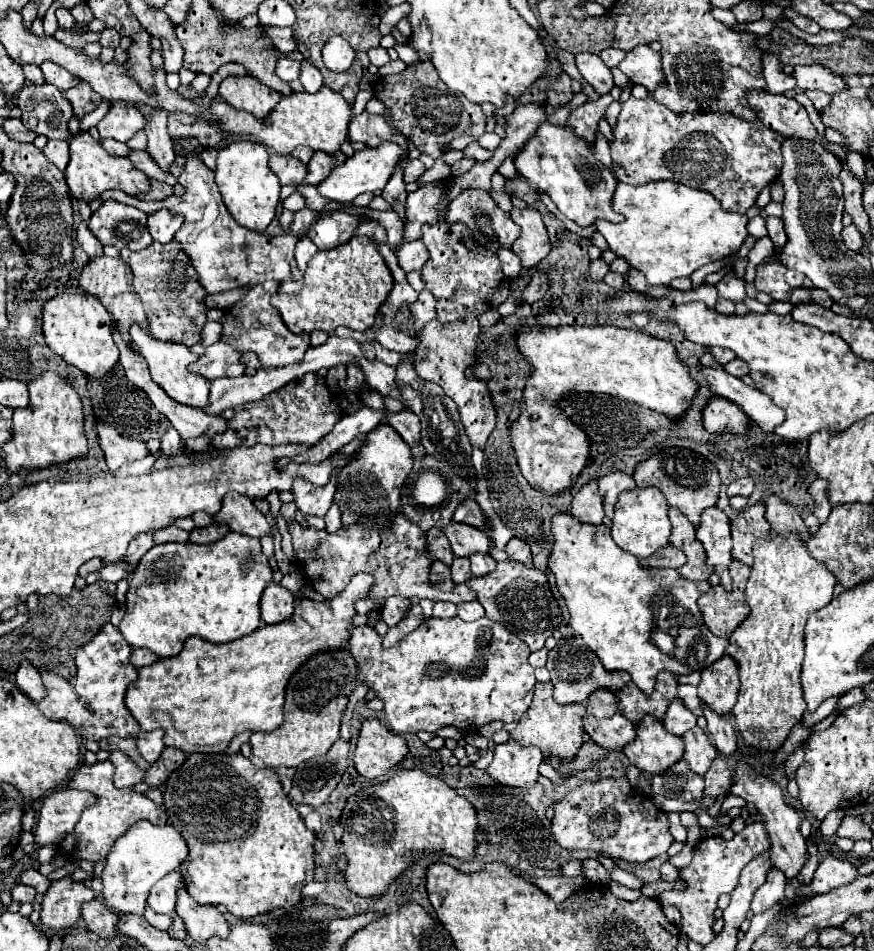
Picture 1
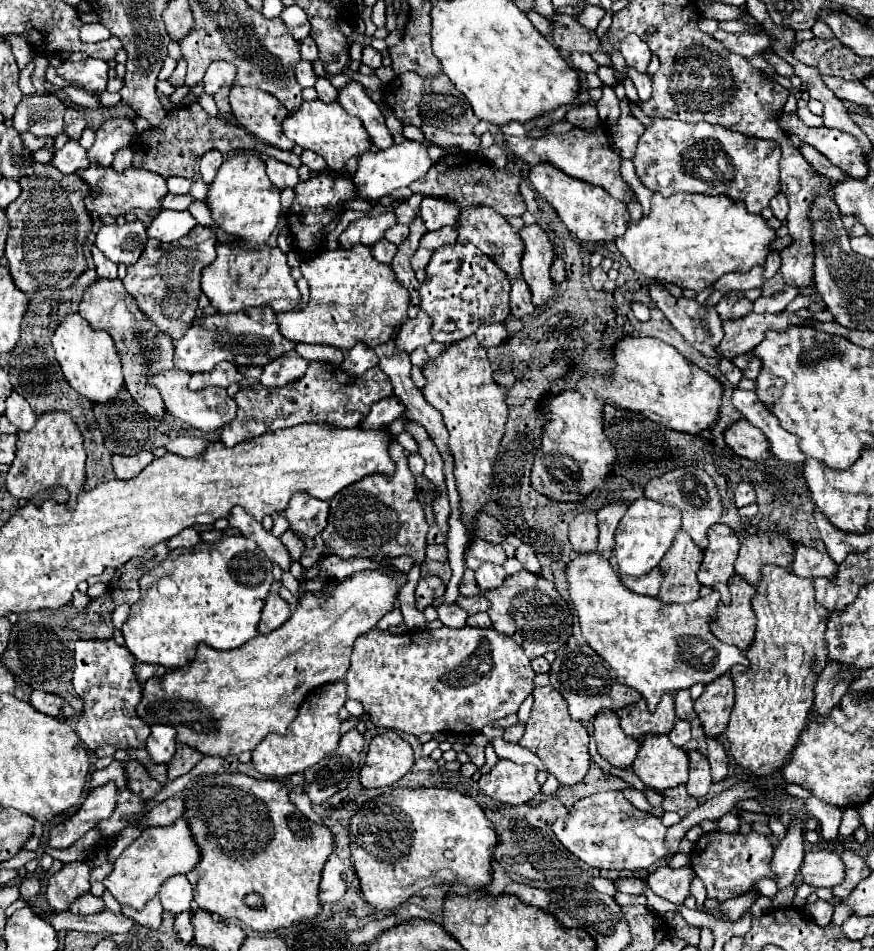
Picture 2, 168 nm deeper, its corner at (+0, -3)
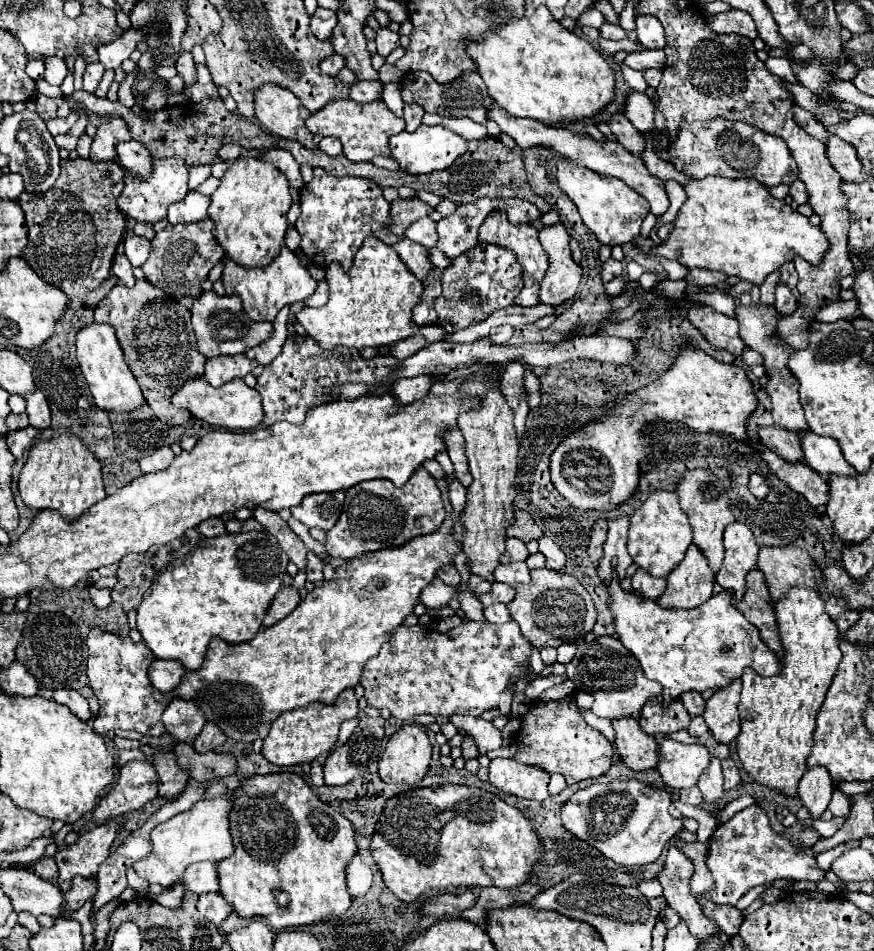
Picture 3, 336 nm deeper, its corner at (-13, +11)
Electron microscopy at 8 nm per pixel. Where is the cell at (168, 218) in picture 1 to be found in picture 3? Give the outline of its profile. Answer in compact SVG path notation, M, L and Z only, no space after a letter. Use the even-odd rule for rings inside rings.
M189 192L185 200L175 202L169 206L169 222L171 224L189 224L189 222L199 222L207 218L207 208L211 200L209 196L203 196L199 192Z

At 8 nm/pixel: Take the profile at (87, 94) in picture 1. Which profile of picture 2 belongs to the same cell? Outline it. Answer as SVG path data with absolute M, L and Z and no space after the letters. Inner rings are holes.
M68 108L64 122L66 122L64 134L68 134L70 138L80 138L82 130L86 128L86 116L80 108Z

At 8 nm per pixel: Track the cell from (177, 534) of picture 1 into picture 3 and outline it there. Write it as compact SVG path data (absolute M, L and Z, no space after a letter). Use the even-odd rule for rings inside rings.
M215 518L215 520L205 520L203 524L199 524L199 532L207 538L213 538L213 536L223 536L227 530L225 530L223 520Z

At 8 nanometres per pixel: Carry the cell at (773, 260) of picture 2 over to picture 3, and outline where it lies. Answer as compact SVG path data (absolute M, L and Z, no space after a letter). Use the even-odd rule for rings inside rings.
M773 272L773 276L769 276L769 278L763 282L763 288L761 288L761 302L763 302L763 304L769 304L769 306L775 304L777 278L779 278L779 272Z

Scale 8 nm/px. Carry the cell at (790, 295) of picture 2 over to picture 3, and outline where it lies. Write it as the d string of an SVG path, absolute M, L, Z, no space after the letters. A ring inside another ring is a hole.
M779 284L777 290L775 290L775 294L777 294L775 310L781 312L781 314L785 314L785 316L791 316L795 312L795 308L797 308L797 298L793 296L793 292L785 284Z

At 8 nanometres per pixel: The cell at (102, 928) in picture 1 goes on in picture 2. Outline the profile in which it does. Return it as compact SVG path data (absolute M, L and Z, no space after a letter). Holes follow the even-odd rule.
M84 894L80 898L76 898L70 906L70 912L72 914L80 914L80 916L90 916L90 914L98 914L98 912L104 912L106 906L104 906L104 900L94 896L94 894Z

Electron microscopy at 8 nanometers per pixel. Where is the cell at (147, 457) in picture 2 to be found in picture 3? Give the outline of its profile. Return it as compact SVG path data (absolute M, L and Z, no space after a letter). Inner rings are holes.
M163 446L163 448L157 448L153 454L145 456L143 460L139 460L139 464L141 464L141 470L149 474L149 472L159 472L159 470L169 468L173 458L175 458L173 450L169 446Z

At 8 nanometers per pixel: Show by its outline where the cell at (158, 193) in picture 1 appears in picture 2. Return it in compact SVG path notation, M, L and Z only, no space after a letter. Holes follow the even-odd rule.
M170 192L160 200L162 208L166 208L166 210L186 210L190 206L190 202L192 202L192 196L188 196L188 194L176 196L176 194L170 194Z

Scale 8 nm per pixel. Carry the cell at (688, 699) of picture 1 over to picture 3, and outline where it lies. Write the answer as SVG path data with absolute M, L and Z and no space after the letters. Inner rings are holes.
M687 692L687 696L681 696L681 702L689 716L699 716L705 708L705 700L699 696L699 692Z

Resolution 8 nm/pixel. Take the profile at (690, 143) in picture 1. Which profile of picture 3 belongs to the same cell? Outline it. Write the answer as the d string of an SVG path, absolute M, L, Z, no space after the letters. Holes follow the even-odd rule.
M709 120L685 124L679 130L679 136L671 142L669 154L673 158L671 164L695 180L703 180L705 176L757 178L771 188L777 184L793 184L799 176L797 164L783 140L739 122L729 124L727 120Z

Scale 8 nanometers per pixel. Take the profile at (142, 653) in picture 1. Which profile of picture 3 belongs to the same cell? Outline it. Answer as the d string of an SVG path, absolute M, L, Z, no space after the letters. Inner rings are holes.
M155 660L149 668L151 684L163 694L173 692L179 686L183 674L185 674L185 668L177 660Z

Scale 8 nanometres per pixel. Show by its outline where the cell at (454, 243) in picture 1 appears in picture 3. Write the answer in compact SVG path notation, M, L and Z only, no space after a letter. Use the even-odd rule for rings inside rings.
M477 244L471 252L455 258L443 272L443 294L435 300L435 310L441 326L453 334L455 330L483 322L495 310L511 306L521 288L523 278L513 252L507 252L507 248L495 248L493 244Z

